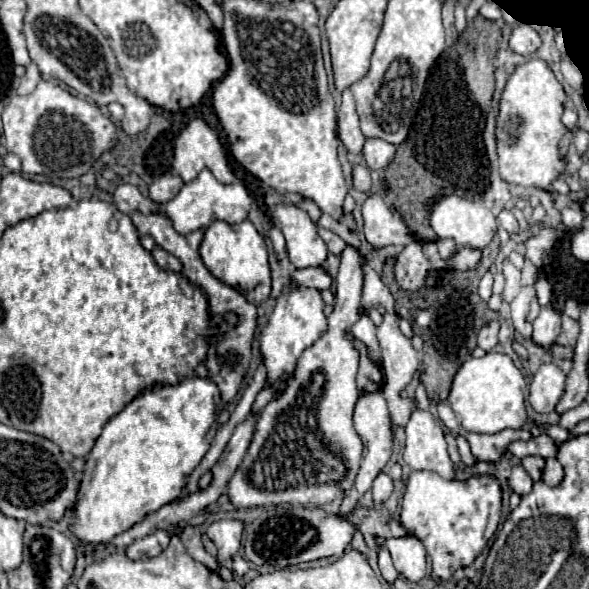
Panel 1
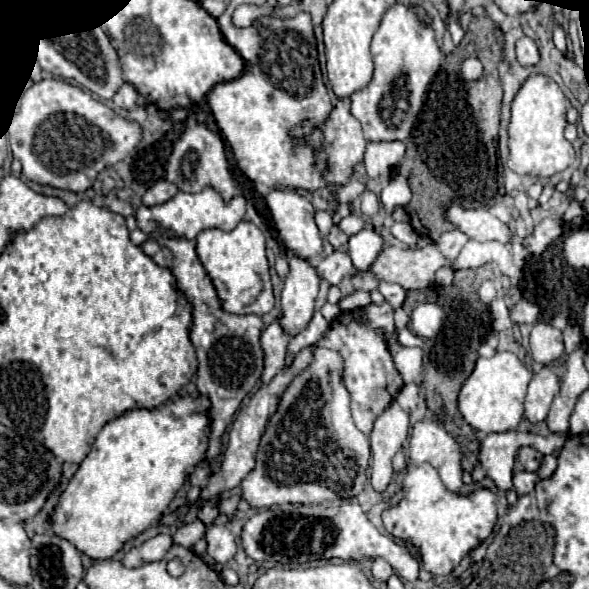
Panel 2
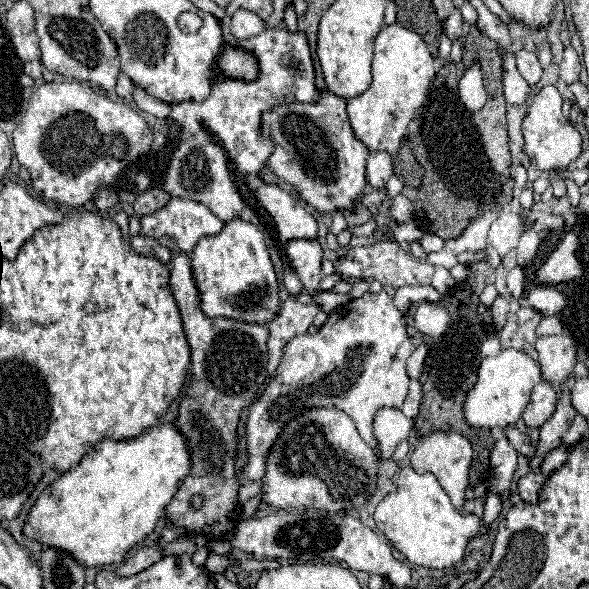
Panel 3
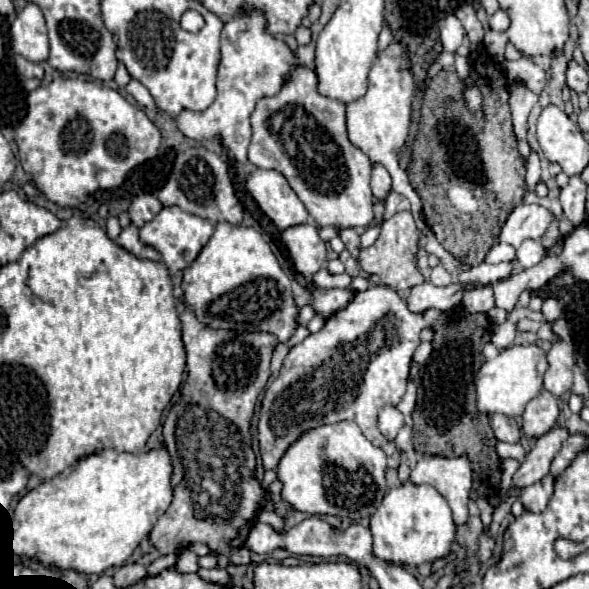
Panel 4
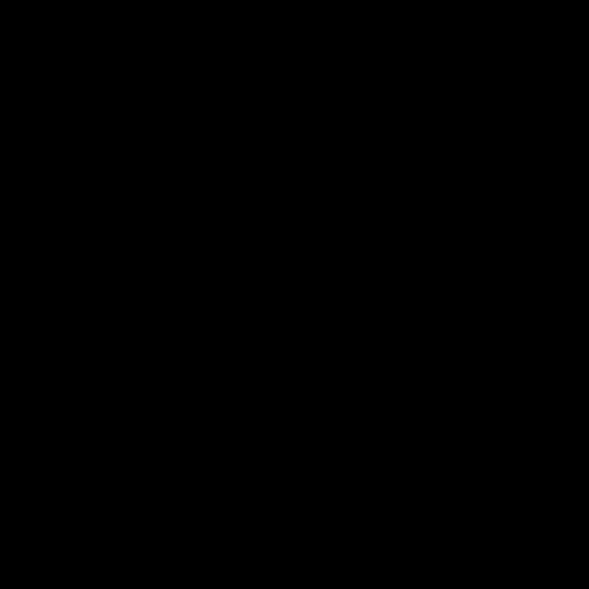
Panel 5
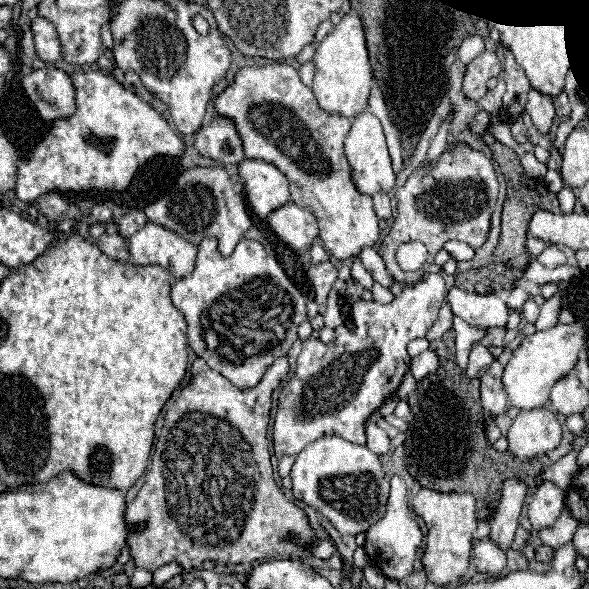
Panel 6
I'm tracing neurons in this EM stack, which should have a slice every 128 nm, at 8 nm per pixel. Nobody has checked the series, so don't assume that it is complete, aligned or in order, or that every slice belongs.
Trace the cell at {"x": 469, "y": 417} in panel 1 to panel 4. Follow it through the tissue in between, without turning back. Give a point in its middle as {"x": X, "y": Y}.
{"x": 505, "y": 384}

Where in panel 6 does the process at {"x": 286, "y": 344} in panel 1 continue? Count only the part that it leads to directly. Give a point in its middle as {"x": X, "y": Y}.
{"x": 298, "y": 228}

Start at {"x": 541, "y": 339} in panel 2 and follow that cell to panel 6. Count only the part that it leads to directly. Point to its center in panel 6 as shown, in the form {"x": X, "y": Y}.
{"x": 568, "y": 396}

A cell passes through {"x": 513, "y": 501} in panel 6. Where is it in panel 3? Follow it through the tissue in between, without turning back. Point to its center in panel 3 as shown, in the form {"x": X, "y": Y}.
{"x": 552, "y": 432}

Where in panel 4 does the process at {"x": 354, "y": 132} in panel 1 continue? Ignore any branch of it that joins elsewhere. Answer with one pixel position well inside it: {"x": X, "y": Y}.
{"x": 295, "y": 134}

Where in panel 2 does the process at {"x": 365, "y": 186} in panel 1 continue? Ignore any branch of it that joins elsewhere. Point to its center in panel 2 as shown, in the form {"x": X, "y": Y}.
{"x": 371, "y": 204}

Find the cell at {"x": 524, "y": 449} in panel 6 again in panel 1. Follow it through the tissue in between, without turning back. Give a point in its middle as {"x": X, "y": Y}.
{"x": 548, "y": 386}

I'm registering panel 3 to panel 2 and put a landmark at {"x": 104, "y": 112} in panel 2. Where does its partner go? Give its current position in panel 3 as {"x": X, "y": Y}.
{"x": 104, "y": 112}

